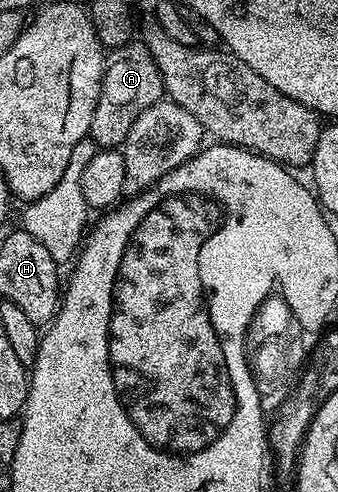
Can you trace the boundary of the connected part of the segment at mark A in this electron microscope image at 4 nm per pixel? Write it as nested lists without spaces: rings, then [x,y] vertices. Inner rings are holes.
[[[134,40],[117,50],[109,50],[105,63],[105,75],[101,78],[101,94],[97,97],[88,137],[99,148],[117,148],[122,145],[139,112],[162,101],[165,85],[159,68],[144,41]]]

